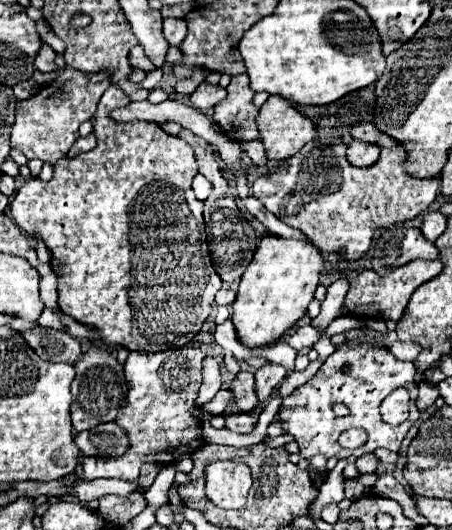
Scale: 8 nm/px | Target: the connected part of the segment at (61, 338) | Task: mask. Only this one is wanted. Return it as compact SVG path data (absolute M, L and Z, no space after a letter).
M34 324L32 328L20 332L26 338L26 344L48 362L68 362L74 364L80 358L80 344L66 332L44 328Z

